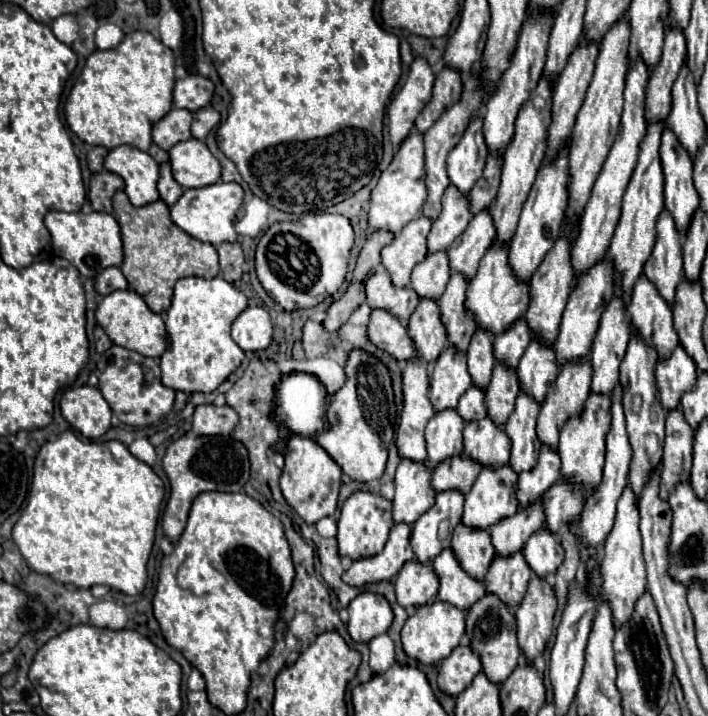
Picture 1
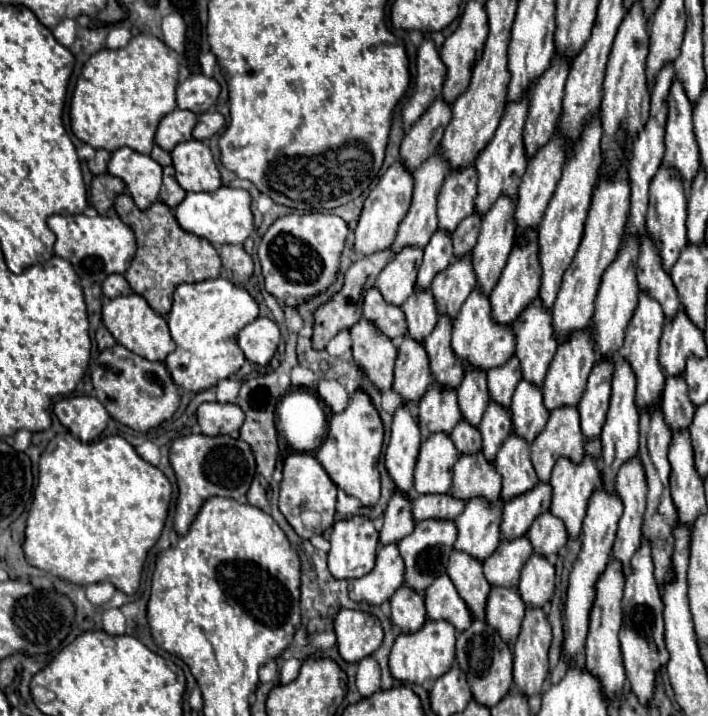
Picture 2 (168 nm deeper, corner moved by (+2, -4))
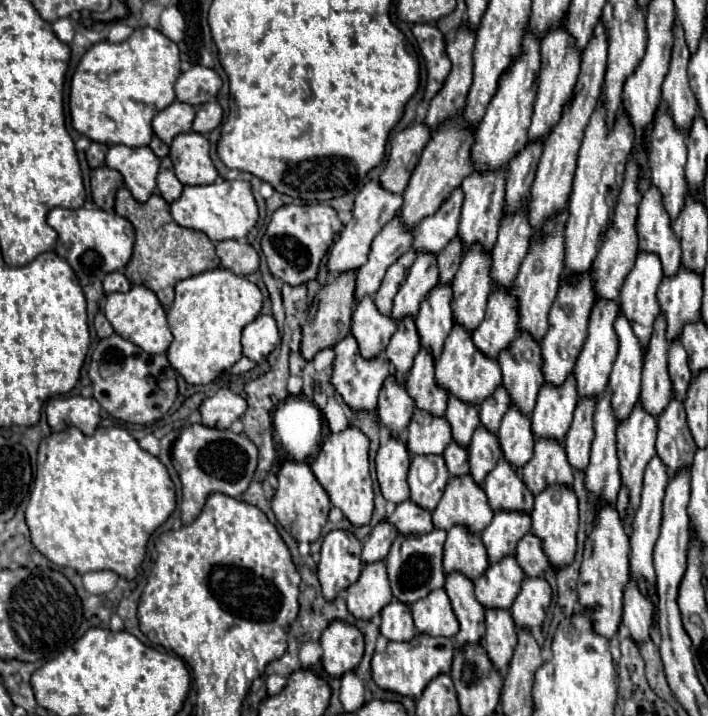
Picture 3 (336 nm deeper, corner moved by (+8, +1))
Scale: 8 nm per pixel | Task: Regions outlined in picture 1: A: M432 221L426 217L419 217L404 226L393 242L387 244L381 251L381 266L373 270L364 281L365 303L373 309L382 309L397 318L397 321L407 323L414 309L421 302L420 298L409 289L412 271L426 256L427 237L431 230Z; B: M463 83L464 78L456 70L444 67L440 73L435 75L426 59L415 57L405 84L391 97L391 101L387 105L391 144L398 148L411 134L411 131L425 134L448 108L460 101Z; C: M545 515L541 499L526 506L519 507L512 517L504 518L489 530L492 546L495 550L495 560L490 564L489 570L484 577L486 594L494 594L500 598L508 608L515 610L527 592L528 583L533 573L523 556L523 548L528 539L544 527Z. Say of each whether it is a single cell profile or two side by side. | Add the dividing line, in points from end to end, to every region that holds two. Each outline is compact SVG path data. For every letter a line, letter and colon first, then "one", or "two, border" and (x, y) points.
A: two, border (381, 265), (394, 285), (397, 287), (408, 286)
B: two, border (436, 75), (432, 84), (430, 98), (415, 118), (413, 130)
C: two, border (522, 552), (518, 551), (511, 555), (495, 557)

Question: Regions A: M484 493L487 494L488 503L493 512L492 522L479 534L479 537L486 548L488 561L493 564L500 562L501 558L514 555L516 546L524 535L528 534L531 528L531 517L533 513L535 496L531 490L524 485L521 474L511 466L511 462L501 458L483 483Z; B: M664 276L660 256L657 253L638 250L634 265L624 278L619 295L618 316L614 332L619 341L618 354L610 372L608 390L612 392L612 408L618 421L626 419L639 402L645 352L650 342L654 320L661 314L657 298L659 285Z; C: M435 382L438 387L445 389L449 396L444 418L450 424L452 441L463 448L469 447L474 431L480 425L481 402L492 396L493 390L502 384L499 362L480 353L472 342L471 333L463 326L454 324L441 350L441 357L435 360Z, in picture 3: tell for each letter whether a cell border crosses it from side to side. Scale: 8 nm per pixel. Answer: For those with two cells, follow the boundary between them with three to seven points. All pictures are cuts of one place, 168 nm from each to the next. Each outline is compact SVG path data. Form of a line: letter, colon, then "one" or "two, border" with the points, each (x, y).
A: two, border (493, 512), (497, 509), (517, 509), (520, 512), (529, 514)
B: two, border (620, 308), (631, 325), (635, 336), (644, 348)
C: two, border (449, 397), (453, 396), (478, 408)

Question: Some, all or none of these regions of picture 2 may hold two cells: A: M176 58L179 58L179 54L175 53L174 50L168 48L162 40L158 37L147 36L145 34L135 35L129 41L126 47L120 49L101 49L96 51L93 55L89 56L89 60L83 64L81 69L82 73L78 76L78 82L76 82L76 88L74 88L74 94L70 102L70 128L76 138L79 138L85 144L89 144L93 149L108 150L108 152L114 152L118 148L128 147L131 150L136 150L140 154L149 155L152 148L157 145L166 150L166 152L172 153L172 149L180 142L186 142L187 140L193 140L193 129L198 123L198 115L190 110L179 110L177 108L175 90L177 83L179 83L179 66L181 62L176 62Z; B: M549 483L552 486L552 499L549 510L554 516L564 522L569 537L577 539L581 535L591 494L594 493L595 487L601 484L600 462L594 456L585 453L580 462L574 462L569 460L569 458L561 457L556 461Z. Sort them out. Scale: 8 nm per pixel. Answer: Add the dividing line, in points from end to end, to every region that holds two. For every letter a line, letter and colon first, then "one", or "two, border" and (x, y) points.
A: two, border (176, 106), (157, 124), (154, 132), (155, 144)
B: one

